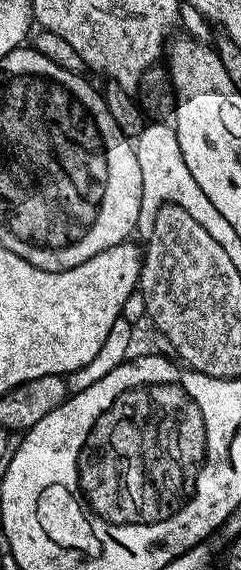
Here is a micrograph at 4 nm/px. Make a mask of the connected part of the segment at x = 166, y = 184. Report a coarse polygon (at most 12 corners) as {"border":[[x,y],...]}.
{"border":[[151,122],[135,140],[147,236],[160,205],[180,205],[211,237],[217,208],[189,173],[175,129]]}

